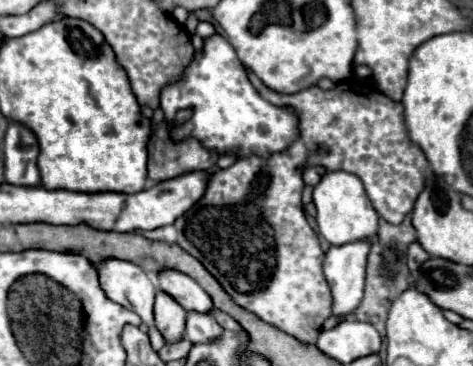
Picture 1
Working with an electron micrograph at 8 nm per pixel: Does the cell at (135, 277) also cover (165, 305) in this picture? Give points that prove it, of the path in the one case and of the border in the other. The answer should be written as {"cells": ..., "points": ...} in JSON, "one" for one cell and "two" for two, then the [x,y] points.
{"cells":"two","points":[[156,293],[153,308],[153,312],[155,315],[155,326],[156,329],[158,329],[158,331],[162,333],[162,337],[164,337],[165,344]]}

